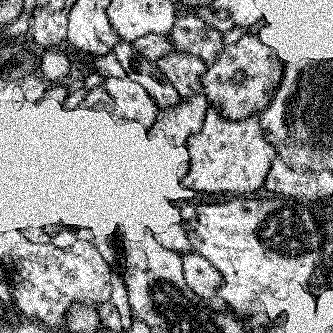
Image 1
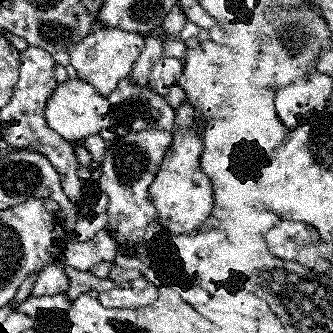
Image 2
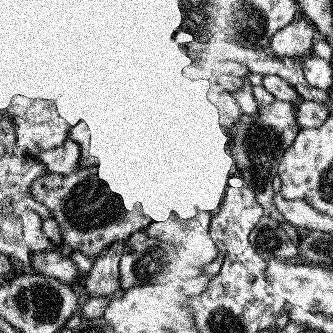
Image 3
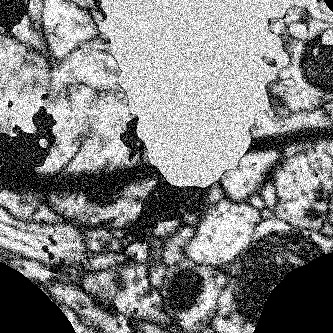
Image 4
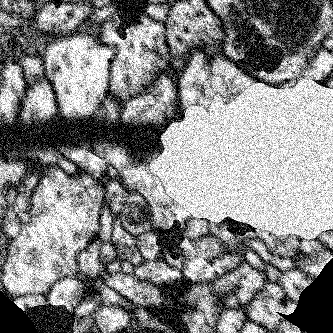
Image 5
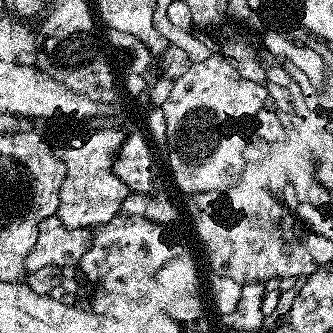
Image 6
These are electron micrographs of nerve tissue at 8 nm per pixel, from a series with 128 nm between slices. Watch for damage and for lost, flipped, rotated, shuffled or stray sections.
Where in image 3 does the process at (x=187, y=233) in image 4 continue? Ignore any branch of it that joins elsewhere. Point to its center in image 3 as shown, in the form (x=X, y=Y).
(x=94, y=308)

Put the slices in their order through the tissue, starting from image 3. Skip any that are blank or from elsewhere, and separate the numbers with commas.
3, 4, 2, 1, 5, 6

